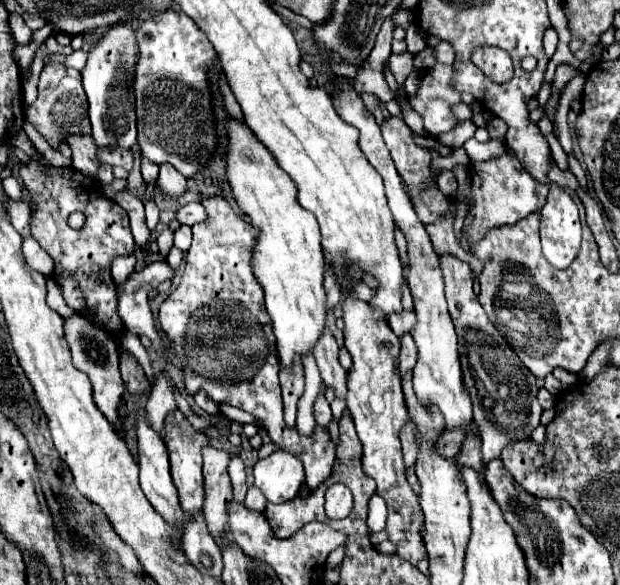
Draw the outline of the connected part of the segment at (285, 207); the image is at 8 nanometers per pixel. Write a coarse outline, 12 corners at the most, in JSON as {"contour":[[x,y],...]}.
{"contour":[[230,120],[226,174],[260,228],[254,272],[288,372],[328,308],[314,214]]}

